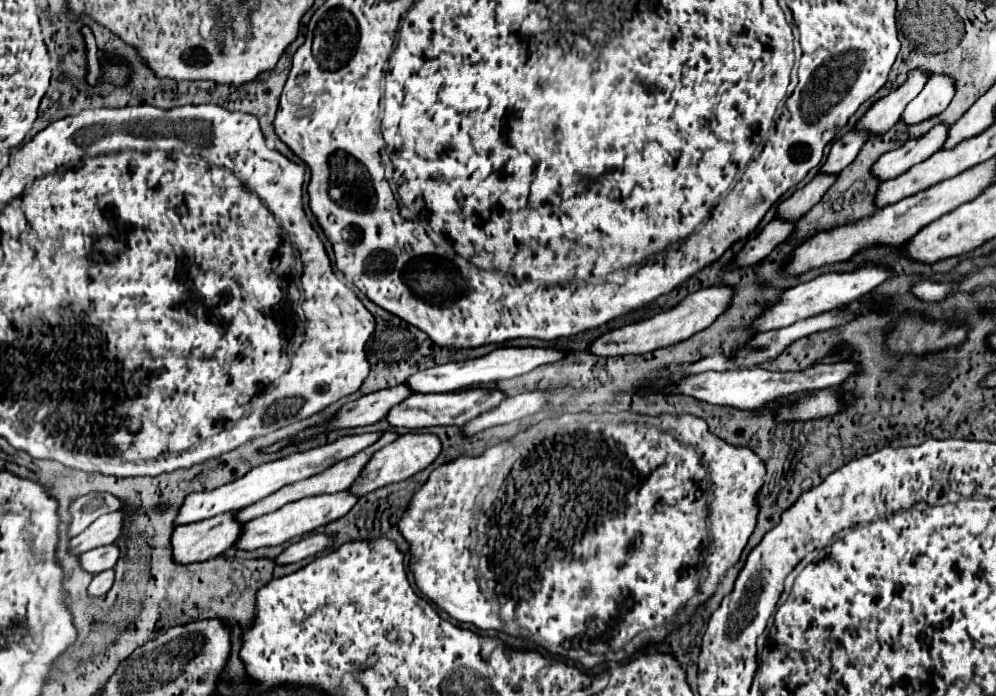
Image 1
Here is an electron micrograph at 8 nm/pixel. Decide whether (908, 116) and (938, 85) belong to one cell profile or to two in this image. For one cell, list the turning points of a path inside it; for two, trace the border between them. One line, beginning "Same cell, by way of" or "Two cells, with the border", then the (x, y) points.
Same cell, by way of (923, 110)

